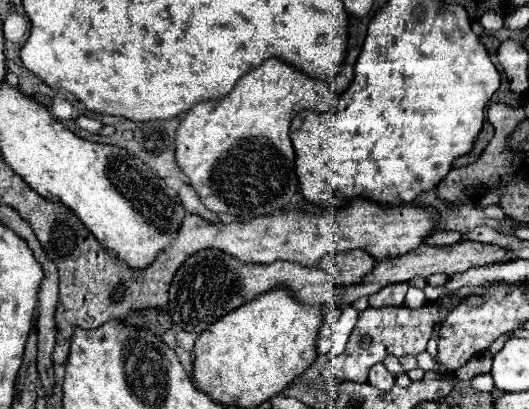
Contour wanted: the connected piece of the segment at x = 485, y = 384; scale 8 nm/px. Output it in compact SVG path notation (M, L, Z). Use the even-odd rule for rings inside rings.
M491 375L473 377L473 379L471 379L471 385L473 385L477 391L493 391L493 389L495 389L495 383L493 383L493 377L491 377Z

